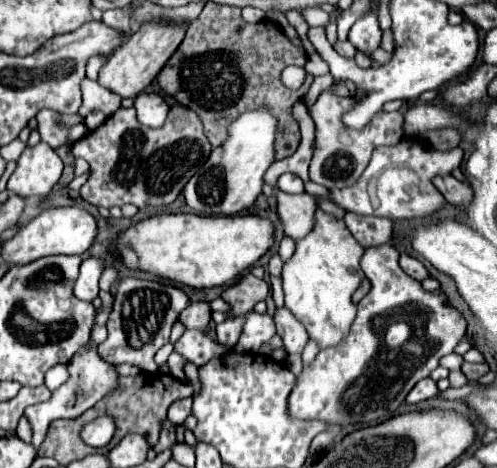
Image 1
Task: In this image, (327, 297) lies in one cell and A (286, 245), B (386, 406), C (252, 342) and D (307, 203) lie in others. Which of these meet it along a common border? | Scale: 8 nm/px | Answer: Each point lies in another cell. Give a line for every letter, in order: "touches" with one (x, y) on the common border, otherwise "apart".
A: touches (293, 251)
B: touches (346, 333)
C: apart
D: touches (312, 225)

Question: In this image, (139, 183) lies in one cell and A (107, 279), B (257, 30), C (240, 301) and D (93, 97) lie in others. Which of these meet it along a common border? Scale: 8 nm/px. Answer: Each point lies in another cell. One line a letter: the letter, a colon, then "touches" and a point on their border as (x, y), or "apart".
A: apart
B: touches (200, 120)
C: apart
D: touches (114, 111)

